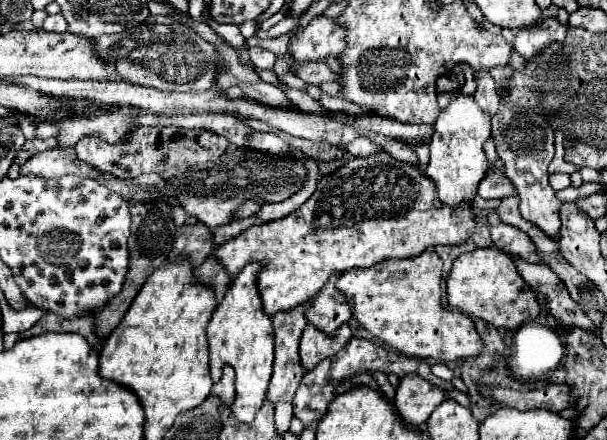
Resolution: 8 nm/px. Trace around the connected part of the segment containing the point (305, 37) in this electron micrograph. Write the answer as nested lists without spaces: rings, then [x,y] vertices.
[[[317,16],[289,42],[289,54],[299,62],[323,60],[327,56],[339,56],[345,46],[343,28],[339,28],[333,18]]]

